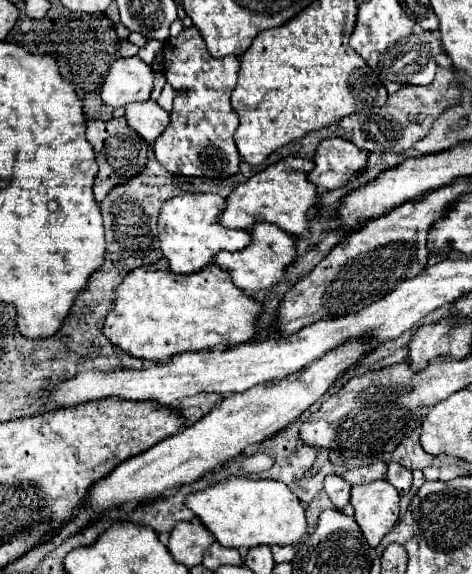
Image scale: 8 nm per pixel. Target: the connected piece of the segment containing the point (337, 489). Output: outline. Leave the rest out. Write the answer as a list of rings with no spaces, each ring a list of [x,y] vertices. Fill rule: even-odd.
[[[327,476],[325,478],[325,492],[331,498],[331,502],[335,504],[335,508],[343,508],[349,504],[349,490],[351,484],[345,482],[341,476]]]

